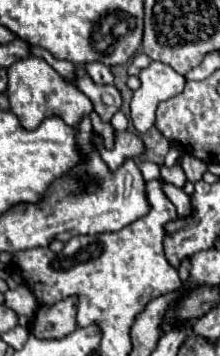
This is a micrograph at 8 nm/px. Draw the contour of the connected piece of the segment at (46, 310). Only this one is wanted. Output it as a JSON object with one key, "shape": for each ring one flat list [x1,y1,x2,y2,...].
{"shape":[[70,296,52,306,42,304,36,310,28,330,36,338,64,338,72,334,78,328,76,304,78,304,78,296]]}

